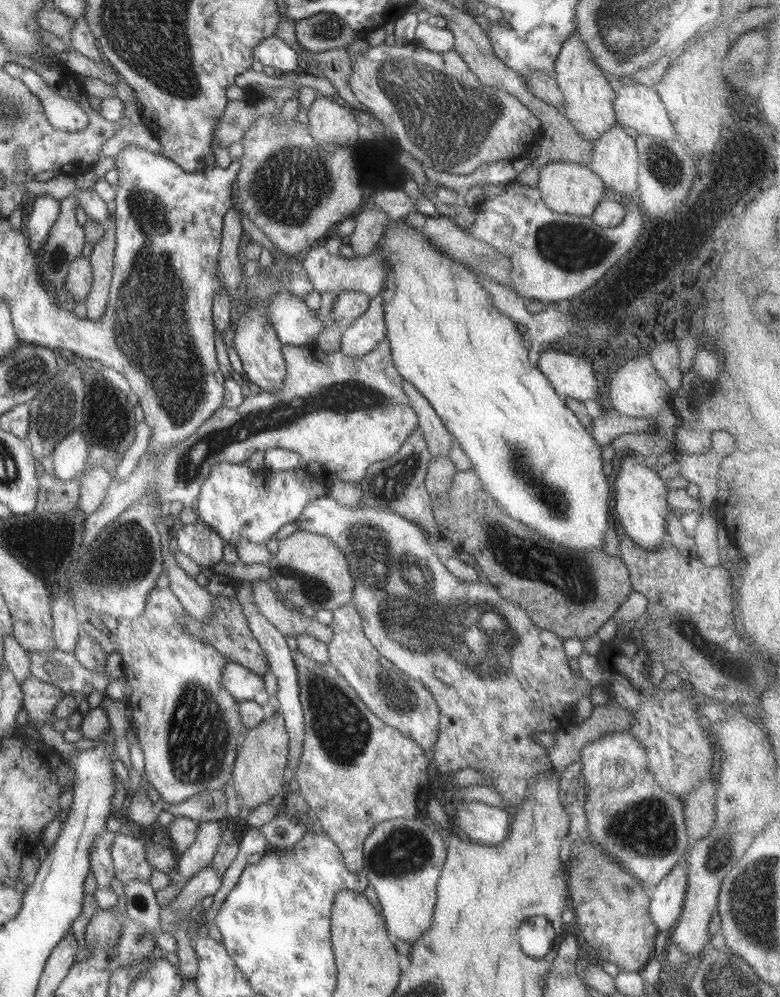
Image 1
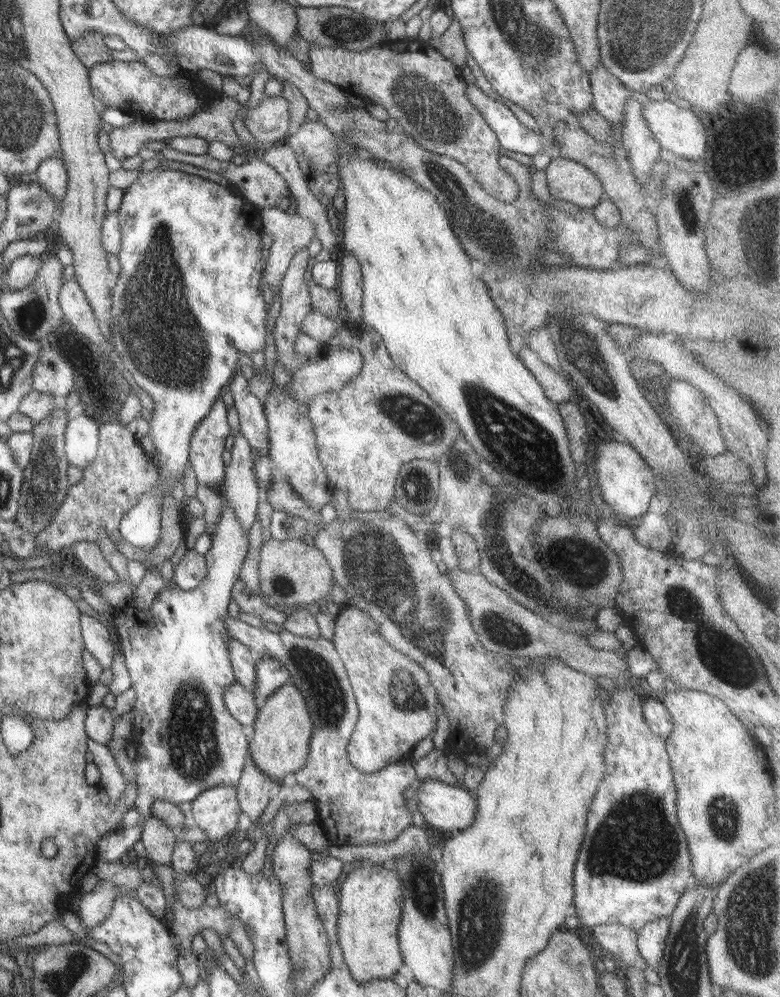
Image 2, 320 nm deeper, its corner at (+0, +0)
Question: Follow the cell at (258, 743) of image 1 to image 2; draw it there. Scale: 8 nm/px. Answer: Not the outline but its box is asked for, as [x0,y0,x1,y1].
[249,683,313,783]

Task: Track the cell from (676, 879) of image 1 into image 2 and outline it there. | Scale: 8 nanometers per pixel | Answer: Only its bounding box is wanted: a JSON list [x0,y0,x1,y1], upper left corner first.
[637,917,669,969]

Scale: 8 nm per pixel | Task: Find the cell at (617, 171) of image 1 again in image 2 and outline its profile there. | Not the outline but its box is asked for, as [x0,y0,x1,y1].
[589,63,632,126]

